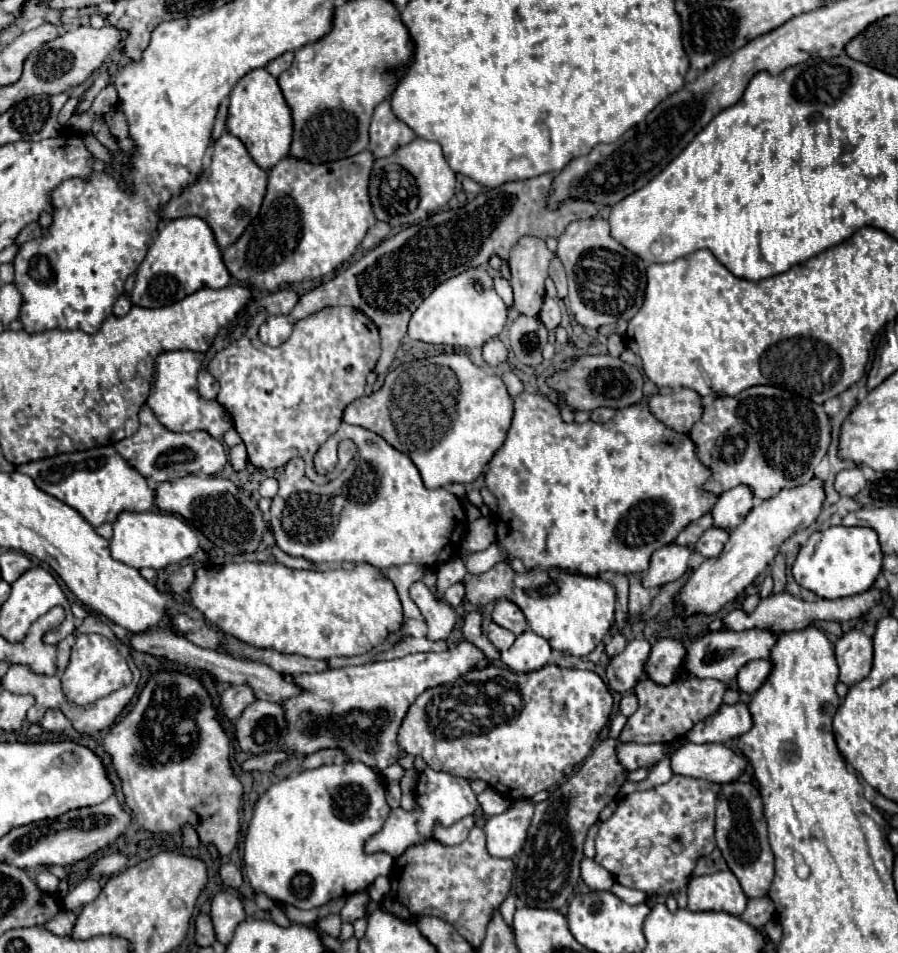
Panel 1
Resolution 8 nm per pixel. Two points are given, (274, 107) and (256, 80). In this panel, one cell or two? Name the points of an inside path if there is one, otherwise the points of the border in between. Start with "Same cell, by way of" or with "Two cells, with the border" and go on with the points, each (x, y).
Same cell, by way of (265, 92)

